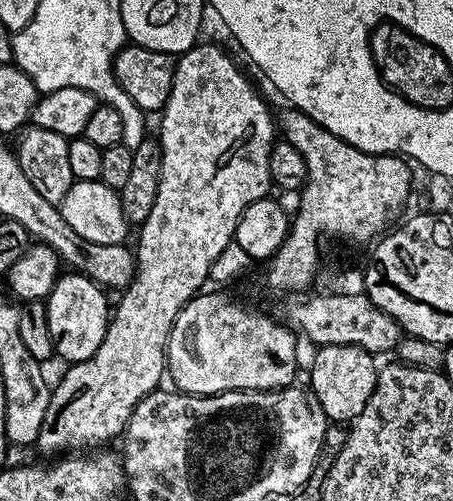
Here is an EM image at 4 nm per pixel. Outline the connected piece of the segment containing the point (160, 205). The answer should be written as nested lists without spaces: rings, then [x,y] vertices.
[[[197,42],[191,50],[183,53],[176,60],[174,82],[170,86],[170,98],[159,113],[158,119],[160,119],[158,139],[162,146],[162,178],[158,182],[158,198],[154,198],[154,210],[150,210],[150,218],[146,218],[146,222],[139,225],[138,228],[140,241],[134,244],[136,275],[132,277],[128,287],[119,293],[120,301],[117,304],[115,301],[114,307],[111,309],[106,338],[102,338],[102,346],[98,346],[98,350],[94,350],[94,354],[90,354],[90,358],[86,358],[77,364],[69,363],[65,367],[68,369],[65,370],[64,377],[58,382],[55,381],[54,387],[51,389],[49,405],[46,408],[41,429],[34,443],[36,448],[40,447],[48,455],[45,456],[48,458],[56,458],[61,454],[76,454],[84,449],[96,450],[101,446],[107,445],[104,444],[107,440],[112,440],[115,436],[117,439],[123,433],[124,427],[128,425],[128,419],[134,410],[134,406],[138,406],[138,402],[142,402],[142,398],[146,394],[157,391],[161,387],[160,379],[165,379],[166,376],[170,330],[178,318],[180,308],[186,306],[186,302],[205,287],[205,285],[203,286],[204,283],[209,283],[210,266],[214,266],[214,258],[218,258],[218,254],[222,254],[222,250],[226,250],[226,246],[233,243],[236,227],[243,216],[243,211],[252,202],[257,202],[259,199],[264,198],[267,194],[267,188],[272,184],[272,179],[270,178],[270,150],[278,139],[278,124],[274,119],[274,112],[268,109],[267,102],[256,93],[255,86],[244,77],[243,70],[218,45]]]

